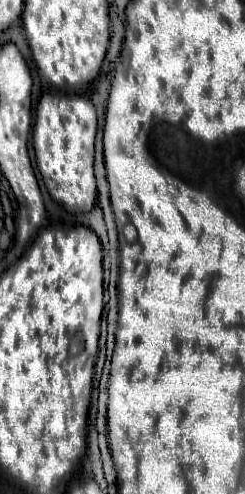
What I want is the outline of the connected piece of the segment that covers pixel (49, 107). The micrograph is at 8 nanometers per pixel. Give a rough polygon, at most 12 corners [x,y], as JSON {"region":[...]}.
{"region":[[41,96],[33,146],[49,194],[69,212],[97,202],[95,106]]}

